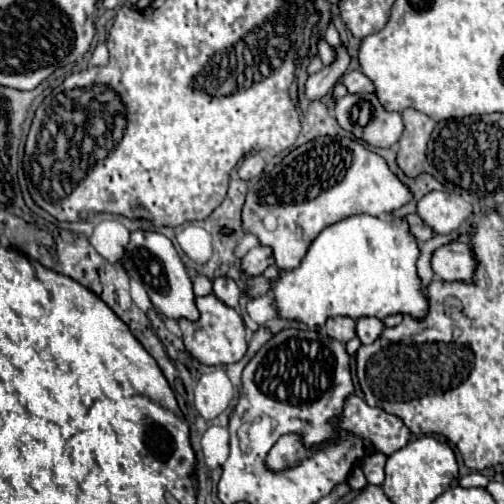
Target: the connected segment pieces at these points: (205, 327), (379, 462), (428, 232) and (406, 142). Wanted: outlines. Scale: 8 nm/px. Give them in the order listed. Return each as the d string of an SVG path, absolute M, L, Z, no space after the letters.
M215 294L197 298L195 304L201 312L201 318L197 322L179 320L185 348L193 354L193 358L197 358L199 362L203 362L207 366L225 366L231 362L239 362L247 352L245 326L243 326L241 316L233 308L225 306Z
M373 452L373 454L369 454L365 460L363 460L363 473L365 474L365 478L367 478L368 484L381 484L383 482L383 478L385 478L385 474L383 474L383 468L385 468L385 460L387 460L387 456L385 454L381 454L381 452Z
M409 214L409 216L405 216L405 220L409 222L411 232L417 236L417 240L427 242L427 240L431 240L431 238L435 236L435 232L421 220L421 216L417 216L417 214Z
M407 108L403 110L403 124L405 132L399 140L395 160L407 178L417 178L425 170L427 142L435 128L435 122L429 116Z

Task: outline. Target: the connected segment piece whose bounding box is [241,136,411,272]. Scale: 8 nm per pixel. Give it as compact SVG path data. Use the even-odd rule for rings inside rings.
M319 136L293 152L289 152L275 168L259 178L251 190L247 192L243 212L241 212L241 226L245 232L253 234L261 246L269 246L273 252L275 266L281 272L297 268L301 264L305 252L309 250L309 244L317 238L321 230L325 230L329 224L335 224L337 220L345 220L355 214L369 214L369 216L381 216L385 212L393 212L401 206L405 206L411 200L411 192L407 186L387 168L387 162L377 156L375 152L367 150L361 142L349 138L349 136Z

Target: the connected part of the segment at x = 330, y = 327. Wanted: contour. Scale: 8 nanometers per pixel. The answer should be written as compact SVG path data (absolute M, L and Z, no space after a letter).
M335 316L335 318L329 318L327 324L327 334L335 340L341 340L341 342L349 342L351 338L355 338L355 322L347 316Z

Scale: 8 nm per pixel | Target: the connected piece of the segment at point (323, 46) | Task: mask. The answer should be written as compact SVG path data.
M319 34L317 50L319 50L319 56L321 56L323 64L331 64L331 62L333 62L333 50L331 50L331 46L325 42L325 36L323 36L323 34Z

